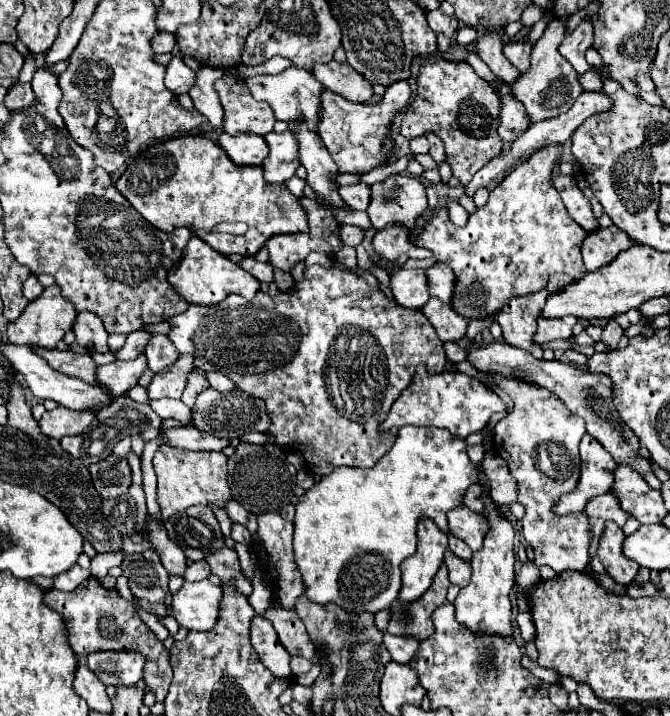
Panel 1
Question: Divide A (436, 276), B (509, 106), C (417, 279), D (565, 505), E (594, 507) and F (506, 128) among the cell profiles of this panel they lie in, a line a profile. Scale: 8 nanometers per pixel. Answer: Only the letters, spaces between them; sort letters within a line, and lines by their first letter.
A
B F
C
D
E

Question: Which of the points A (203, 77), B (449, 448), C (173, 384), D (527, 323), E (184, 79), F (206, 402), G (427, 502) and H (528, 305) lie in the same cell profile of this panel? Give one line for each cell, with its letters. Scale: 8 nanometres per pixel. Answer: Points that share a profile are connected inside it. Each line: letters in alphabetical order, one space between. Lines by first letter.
A
B G
C
D H
E
F

